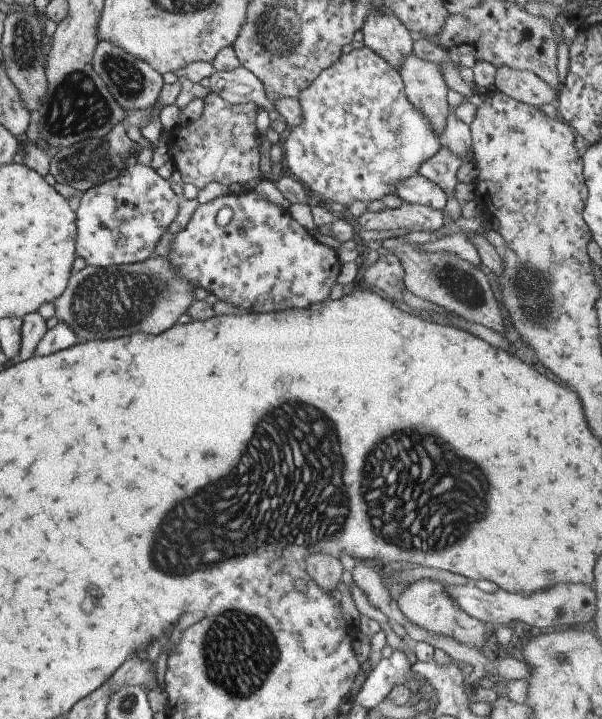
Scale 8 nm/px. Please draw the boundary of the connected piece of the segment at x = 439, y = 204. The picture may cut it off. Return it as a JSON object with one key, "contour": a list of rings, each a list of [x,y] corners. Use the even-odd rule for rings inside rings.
{"contour":[[[418,174],[398,183],[393,193],[404,203],[428,205],[441,212],[446,206],[446,193],[434,182]]]}

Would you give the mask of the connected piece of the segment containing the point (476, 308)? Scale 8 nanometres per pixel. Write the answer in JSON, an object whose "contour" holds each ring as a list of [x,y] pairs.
{"contour":[[[398,237],[384,239],[382,244],[381,247],[388,248],[392,255],[396,255],[400,259],[403,266],[403,284],[412,294],[429,300],[436,309],[440,308],[441,310],[453,312],[467,321],[477,322],[482,326],[486,326],[486,328],[500,331],[504,335],[503,318],[500,315],[500,308],[496,304],[492,286],[486,277],[487,270],[476,259],[469,262],[452,251],[429,252],[420,250],[416,243],[405,242]]]}

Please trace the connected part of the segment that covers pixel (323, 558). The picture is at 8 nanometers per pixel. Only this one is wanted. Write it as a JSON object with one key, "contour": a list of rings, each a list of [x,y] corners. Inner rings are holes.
{"contour":[[[326,553],[312,554],[306,558],[306,572],[324,592],[338,595],[338,584],[344,572],[339,558]]]}

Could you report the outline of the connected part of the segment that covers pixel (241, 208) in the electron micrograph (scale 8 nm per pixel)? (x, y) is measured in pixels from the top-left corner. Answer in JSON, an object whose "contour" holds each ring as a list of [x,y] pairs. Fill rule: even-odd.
{"contour":[[[255,191],[239,194],[228,192],[198,205],[186,228],[174,234],[166,258],[180,279],[193,287],[204,288],[209,294],[215,294],[218,300],[242,311],[277,313],[278,310],[301,309],[314,303],[323,303],[329,298],[329,292],[337,282],[342,265],[337,251],[318,241],[308,231],[309,227],[297,222],[287,209],[267,201],[266,197]],[[224,206],[232,210],[233,216],[228,224],[219,226],[216,223],[216,214]]]}

